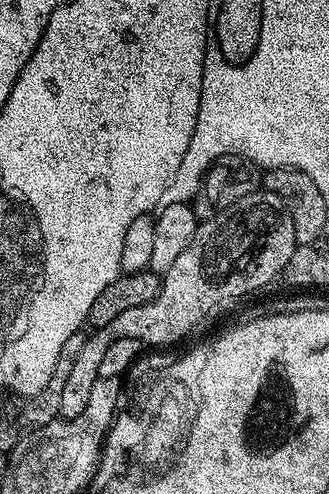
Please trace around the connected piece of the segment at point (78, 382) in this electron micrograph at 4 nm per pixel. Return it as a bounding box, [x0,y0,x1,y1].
[60,190,295,420]

